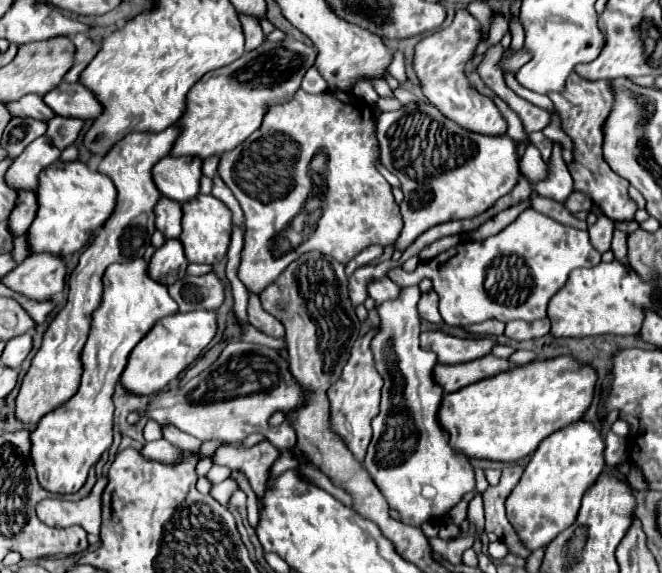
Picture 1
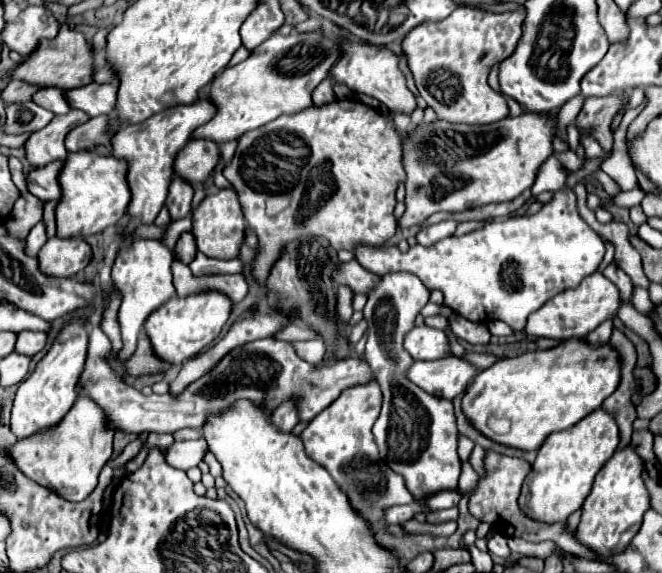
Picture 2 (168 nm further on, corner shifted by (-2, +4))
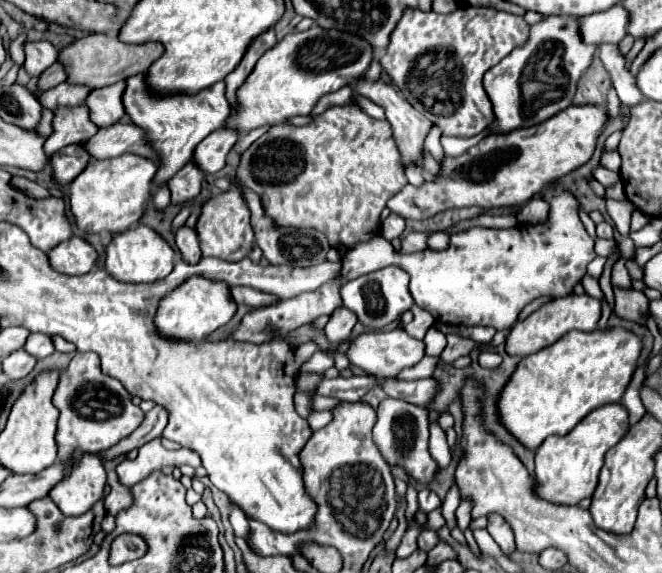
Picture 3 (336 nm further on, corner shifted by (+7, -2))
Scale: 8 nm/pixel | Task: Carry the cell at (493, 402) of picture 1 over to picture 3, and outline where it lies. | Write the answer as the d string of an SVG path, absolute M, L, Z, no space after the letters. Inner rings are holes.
M625 329L567 333L557 343L519 361L497 397L499 423L527 449L537 449L549 435L567 435L587 413L621 399L639 351L639 337Z

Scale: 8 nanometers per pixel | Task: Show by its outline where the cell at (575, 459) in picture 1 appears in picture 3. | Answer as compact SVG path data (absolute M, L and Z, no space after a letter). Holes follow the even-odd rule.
M613 403L605 405L605 409L591 411L589 417L581 419L565 437L547 437L535 453L535 495L553 505L577 505L581 499L591 497L603 455L621 441L627 429L627 411L619 403Z

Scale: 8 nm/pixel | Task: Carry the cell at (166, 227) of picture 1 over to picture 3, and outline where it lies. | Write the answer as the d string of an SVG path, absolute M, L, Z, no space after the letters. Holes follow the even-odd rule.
M187 163L167 183L171 191L171 205L185 205L187 201L193 201L201 191L201 179L203 179L203 173L193 163Z

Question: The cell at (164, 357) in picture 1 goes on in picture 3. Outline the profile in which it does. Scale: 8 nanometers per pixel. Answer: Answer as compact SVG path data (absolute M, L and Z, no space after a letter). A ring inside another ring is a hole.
M193 277L161 299L155 313L155 329L161 333L161 337L171 341L205 341L215 329L229 323L229 319L235 315L235 309L237 305L231 299L225 283Z

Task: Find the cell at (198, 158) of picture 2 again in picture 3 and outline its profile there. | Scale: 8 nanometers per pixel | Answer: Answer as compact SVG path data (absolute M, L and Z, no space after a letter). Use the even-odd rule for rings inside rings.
M219 129L215 133L211 133L209 137L205 137L193 153L193 163L205 173L217 173L219 169L223 169L225 165L225 157L231 151L233 143L237 141L237 133L233 133L231 129Z

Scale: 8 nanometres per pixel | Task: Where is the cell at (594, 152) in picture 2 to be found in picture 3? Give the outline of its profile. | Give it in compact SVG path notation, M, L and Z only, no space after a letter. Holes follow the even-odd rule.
M597 165L597 167L593 169L593 177L595 177L601 185L605 185L605 187L619 181L619 175L613 173L613 171L609 171L609 169L605 169L603 165Z

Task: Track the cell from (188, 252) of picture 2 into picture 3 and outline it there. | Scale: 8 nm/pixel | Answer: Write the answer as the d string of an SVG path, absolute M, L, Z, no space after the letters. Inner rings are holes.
M181 227L177 229L175 233L175 245L177 245L177 251L181 255L181 259L185 263L197 263L201 259L201 253L199 253L199 241L197 241L197 235L195 235L195 229L189 229L189 227Z

